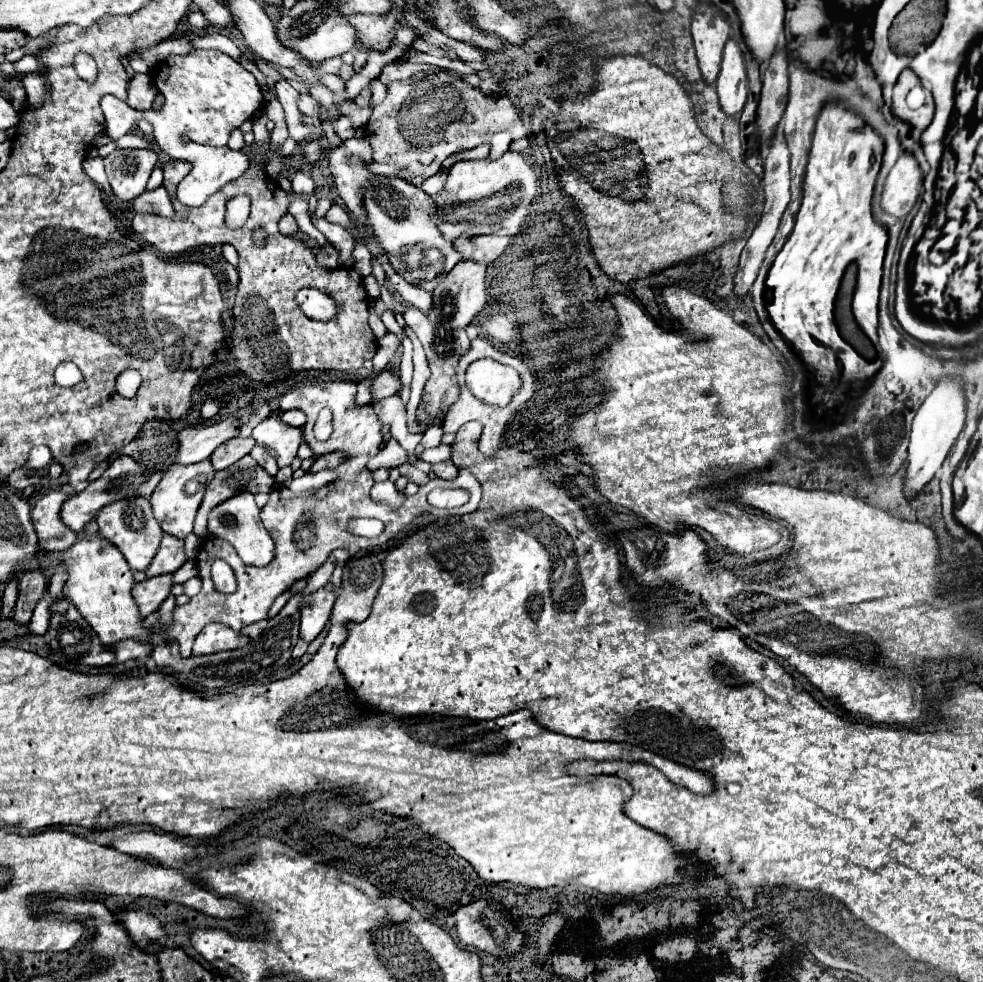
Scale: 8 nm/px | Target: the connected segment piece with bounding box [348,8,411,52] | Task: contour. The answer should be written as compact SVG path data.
M394 8L386 16L350 16L348 22L352 24L352 28L356 28L356 46L384 52L395 39L402 23L411 22L405 18L399 8Z

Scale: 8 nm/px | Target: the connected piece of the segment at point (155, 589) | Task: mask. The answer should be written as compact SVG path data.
M172 574L146 578L144 582L134 584L132 592L140 608L140 618L146 618L148 614L156 612L158 606L164 602L164 598L170 594L170 588L172 588Z

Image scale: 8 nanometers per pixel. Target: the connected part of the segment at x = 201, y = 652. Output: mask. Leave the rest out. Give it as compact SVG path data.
M212 622L204 626L204 630L198 634L194 642L194 652L192 656L206 656L206 654L216 654L220 650L236 650L248 644L250 638L240 636L232 628L220 622Z

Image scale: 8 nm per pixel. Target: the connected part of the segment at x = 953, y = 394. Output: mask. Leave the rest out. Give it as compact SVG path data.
M946 376L944 380L938 382L934 392L924 400L912 424L906 474L904 474L904 486L902 486L902 492L908 500L914 500L920 494L920 490L934 478L934 474L946 460L950 448L954 446L958 434L962 432L964 418L966 418L964 388L956 376Z

